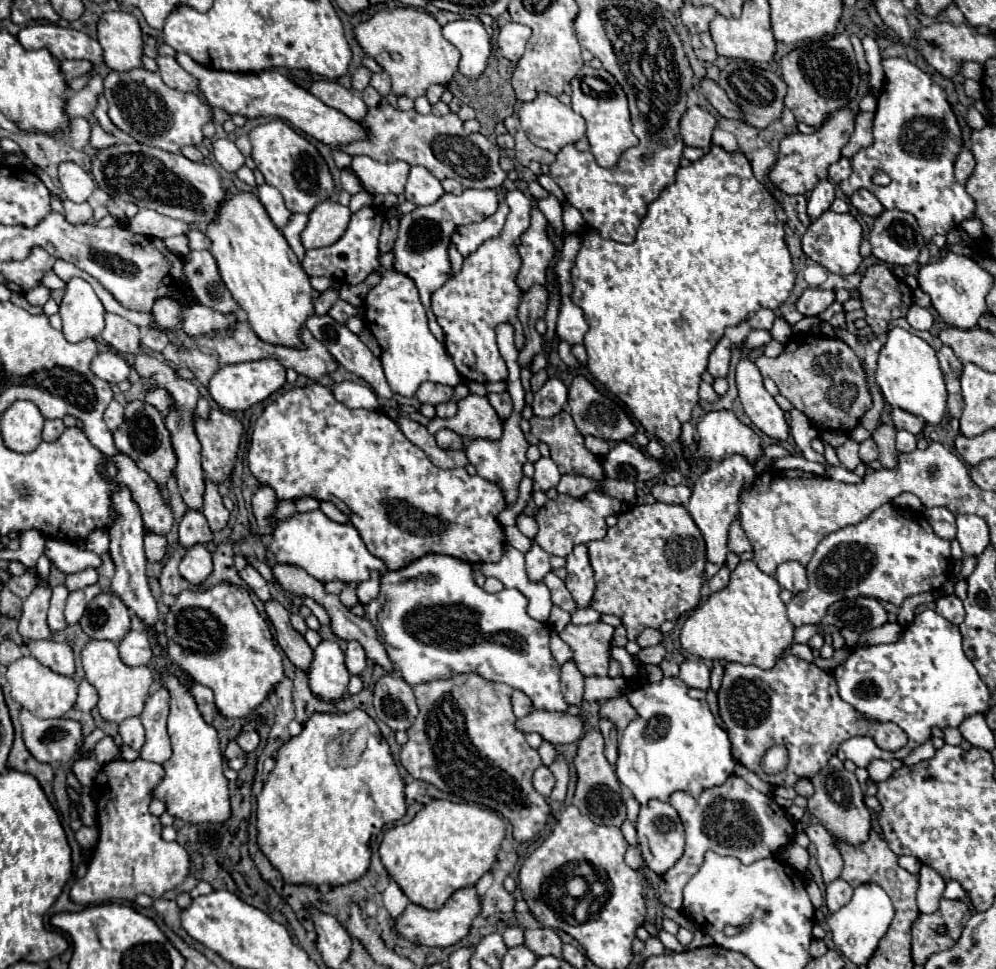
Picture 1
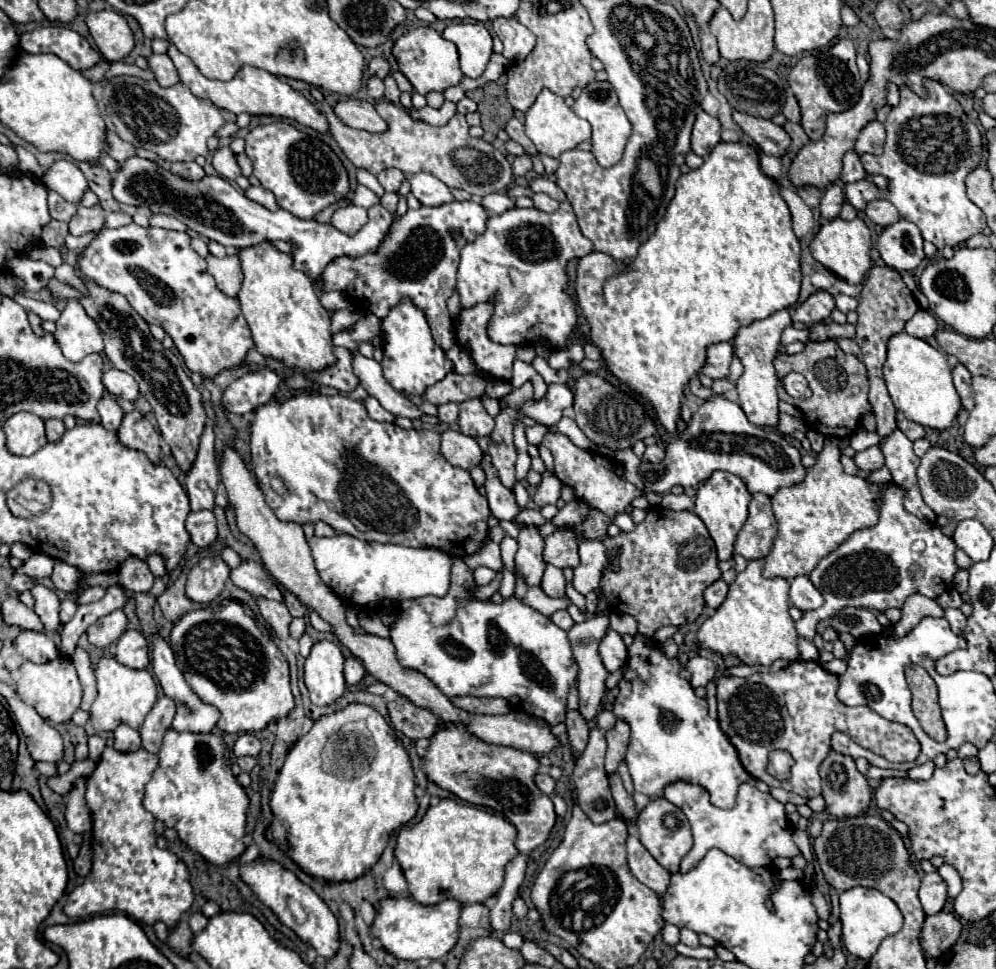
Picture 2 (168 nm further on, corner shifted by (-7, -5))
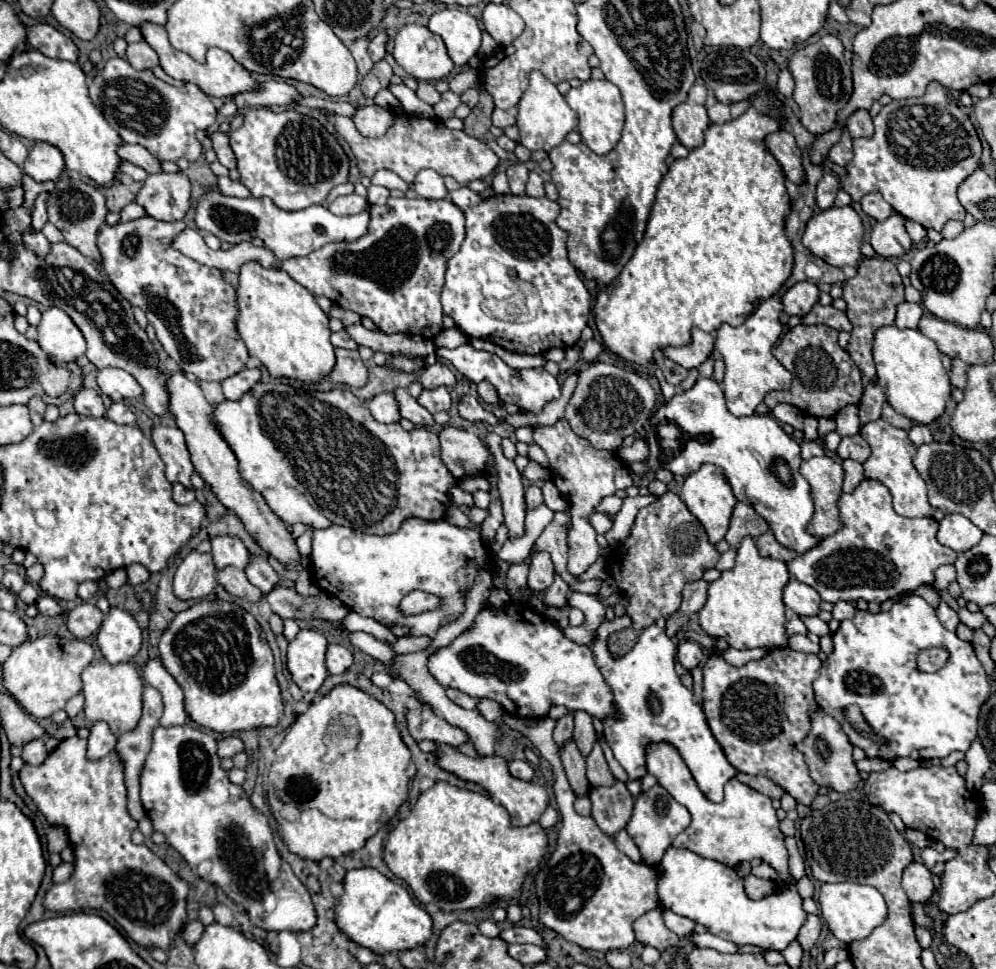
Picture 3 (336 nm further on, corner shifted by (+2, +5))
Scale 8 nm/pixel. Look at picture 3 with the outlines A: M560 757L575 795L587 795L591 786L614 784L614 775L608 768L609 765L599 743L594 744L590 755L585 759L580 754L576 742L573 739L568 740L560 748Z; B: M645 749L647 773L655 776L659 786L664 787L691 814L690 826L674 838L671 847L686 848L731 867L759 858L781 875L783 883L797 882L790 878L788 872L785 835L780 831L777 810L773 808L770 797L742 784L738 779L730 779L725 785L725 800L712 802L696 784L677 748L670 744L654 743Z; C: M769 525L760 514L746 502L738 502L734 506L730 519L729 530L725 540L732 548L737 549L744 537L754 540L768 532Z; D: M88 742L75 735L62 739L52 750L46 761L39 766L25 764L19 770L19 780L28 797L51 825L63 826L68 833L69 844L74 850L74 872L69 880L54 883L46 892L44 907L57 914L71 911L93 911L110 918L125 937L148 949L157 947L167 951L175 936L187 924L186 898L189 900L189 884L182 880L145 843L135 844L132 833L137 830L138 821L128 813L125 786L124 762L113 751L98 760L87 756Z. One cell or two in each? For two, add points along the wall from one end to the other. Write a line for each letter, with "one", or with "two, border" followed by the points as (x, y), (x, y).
A: two, border (586, 759), (585, 777), (591, 785)
B: one
C: one
D: one

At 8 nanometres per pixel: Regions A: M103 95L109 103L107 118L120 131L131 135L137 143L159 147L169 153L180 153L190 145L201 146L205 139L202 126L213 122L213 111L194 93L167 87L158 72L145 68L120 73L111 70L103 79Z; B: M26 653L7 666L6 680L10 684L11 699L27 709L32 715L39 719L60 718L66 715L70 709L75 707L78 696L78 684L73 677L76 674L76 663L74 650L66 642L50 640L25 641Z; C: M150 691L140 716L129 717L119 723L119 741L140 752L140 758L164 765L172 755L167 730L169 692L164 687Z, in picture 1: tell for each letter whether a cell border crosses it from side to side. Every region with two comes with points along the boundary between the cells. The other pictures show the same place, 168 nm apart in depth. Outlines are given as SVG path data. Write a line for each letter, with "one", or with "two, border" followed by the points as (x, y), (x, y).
A: one
B: two, border (26, 652), (56, 672), (72, 678)
C: two, border (140, 716), (139, 718), (145, 730), (145, 742), (140, 751)

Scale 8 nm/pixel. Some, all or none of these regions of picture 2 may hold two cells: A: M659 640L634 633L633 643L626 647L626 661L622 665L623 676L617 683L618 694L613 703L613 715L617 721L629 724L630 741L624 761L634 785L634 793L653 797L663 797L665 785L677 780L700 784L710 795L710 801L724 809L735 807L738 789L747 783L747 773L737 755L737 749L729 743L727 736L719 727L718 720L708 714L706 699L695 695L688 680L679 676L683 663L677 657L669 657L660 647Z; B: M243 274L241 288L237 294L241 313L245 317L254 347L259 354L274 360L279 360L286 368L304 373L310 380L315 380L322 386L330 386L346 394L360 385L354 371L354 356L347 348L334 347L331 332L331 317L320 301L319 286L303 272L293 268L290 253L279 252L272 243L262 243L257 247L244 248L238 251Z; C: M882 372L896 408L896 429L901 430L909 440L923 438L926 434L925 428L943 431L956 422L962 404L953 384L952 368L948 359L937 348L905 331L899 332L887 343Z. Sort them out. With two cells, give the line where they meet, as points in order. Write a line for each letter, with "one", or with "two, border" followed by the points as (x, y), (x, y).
A: one
B: two, border (334, 347), (333, 353), (336, 359), (331, 365), (305, 374)
C: two, border (896, 411), (899, 410), (924, 428)

